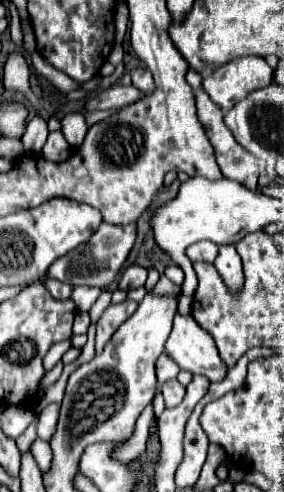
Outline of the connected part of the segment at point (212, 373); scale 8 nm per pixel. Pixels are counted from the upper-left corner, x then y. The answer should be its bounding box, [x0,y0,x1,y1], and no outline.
[165,315,229,383]

